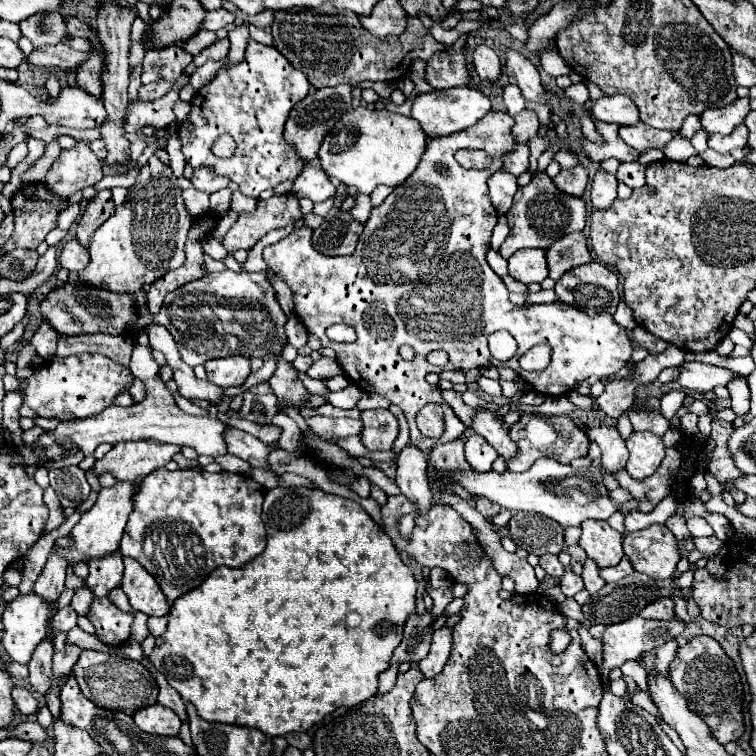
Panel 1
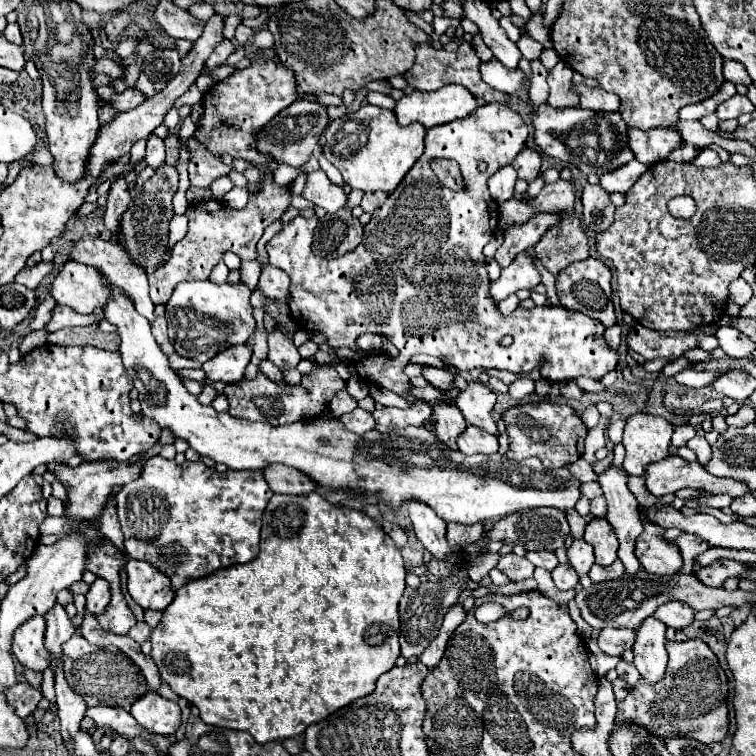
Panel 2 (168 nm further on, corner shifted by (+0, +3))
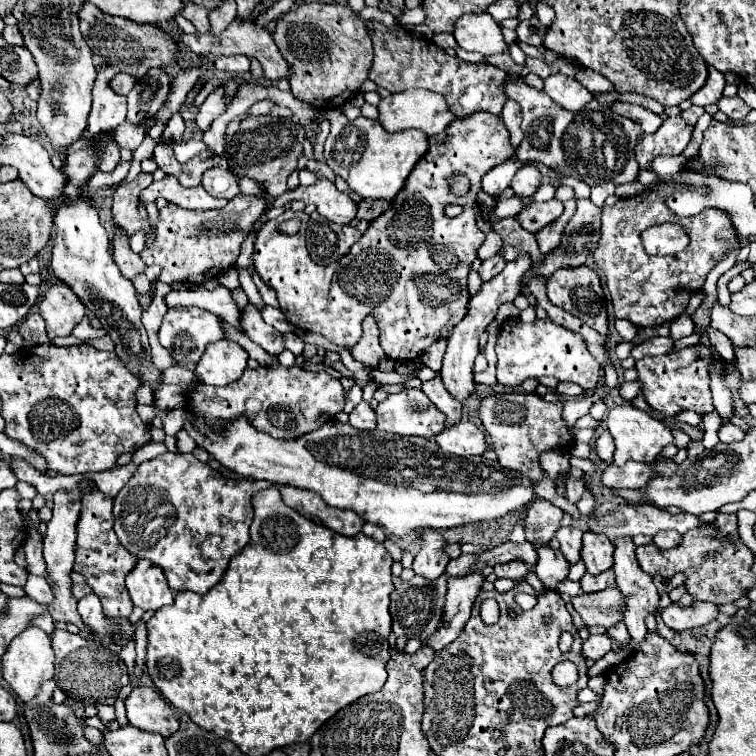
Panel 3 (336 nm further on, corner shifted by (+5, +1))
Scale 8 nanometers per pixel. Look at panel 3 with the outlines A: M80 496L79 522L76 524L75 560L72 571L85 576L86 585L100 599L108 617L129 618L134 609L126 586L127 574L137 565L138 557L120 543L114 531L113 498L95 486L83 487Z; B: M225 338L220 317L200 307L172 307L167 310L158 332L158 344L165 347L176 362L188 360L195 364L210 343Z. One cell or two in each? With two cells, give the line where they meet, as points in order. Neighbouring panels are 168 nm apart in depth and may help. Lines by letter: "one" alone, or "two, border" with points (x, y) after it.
A: one
B: one

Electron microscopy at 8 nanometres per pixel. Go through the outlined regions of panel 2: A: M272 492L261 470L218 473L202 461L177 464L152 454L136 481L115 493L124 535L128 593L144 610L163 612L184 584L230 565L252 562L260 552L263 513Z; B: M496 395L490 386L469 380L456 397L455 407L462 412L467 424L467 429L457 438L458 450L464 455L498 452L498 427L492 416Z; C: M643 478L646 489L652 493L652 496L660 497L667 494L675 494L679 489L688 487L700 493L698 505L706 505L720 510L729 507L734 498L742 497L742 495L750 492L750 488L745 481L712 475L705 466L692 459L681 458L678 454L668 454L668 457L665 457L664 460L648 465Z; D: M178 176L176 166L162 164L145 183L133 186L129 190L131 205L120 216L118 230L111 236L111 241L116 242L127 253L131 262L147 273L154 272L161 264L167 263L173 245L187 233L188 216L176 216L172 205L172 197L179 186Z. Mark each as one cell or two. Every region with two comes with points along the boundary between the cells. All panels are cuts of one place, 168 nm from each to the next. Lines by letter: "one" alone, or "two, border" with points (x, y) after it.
A: two, border (126, 558), (145, 560), (157, 568), (168, 579), (169, 587), (174, 592)
B: two, border (467, 426), (476, 426), (496, 436)
C: two, border (700, 494), (719, 494), (724, 492), (733, 498)
D: two, border (175, 216), (168, 224), (168, 249), (160, 258), (161, 263)

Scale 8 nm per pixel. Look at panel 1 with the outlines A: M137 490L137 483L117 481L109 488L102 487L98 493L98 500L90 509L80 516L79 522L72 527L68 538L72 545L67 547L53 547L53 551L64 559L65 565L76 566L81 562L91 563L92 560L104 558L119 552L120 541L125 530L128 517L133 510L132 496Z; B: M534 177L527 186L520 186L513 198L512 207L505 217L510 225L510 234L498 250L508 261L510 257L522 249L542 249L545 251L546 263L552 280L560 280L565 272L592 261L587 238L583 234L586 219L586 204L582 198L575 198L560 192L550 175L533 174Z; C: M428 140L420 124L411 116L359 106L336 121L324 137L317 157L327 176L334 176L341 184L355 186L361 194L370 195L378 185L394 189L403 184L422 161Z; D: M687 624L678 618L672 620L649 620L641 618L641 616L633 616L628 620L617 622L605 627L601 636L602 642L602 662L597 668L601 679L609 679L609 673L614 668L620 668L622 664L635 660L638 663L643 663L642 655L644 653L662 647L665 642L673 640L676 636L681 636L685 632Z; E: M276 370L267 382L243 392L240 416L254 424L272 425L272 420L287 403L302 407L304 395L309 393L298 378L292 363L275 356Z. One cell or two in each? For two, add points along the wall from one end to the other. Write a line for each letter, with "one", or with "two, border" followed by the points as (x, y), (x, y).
A: one
B: two, border (581, 232), (574, 231), (562, 235), (544, 250)
C: one
D: one
E: two, border (267, 381), (278, 401), (280, 409)

